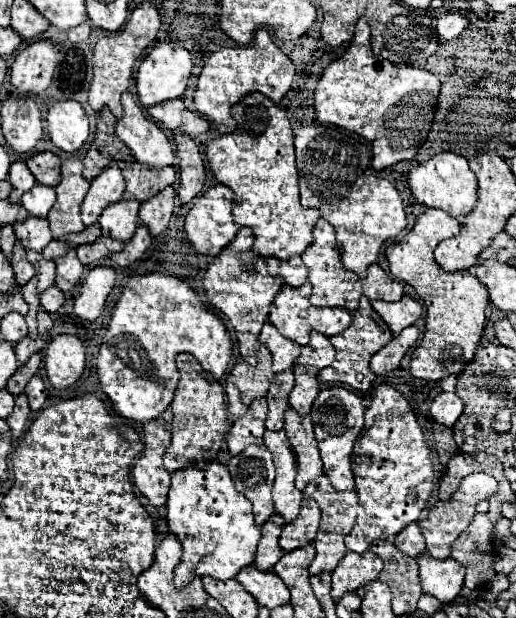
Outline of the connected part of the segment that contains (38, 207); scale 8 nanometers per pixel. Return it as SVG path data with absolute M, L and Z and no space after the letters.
M34 185L32 191L28 191L28 193L22 195L20 205L28 211L30 217L42 217L42 219L46 219L50 207L54 205L54 201L56 201L56 193L54 193L52 187Z

